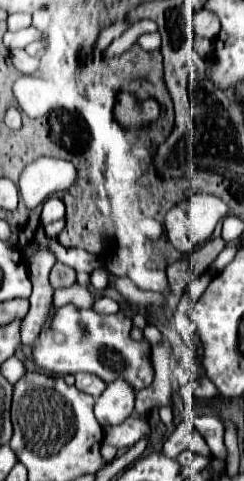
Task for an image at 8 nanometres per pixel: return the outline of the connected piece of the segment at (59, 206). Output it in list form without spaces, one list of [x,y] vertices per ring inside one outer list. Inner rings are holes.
[[[48,198],[44,204],[42,204],[42,218],[40,218],[41,224],[50,224],[54,220],[60,220],[64,218],[64,202],[60,198]]]

